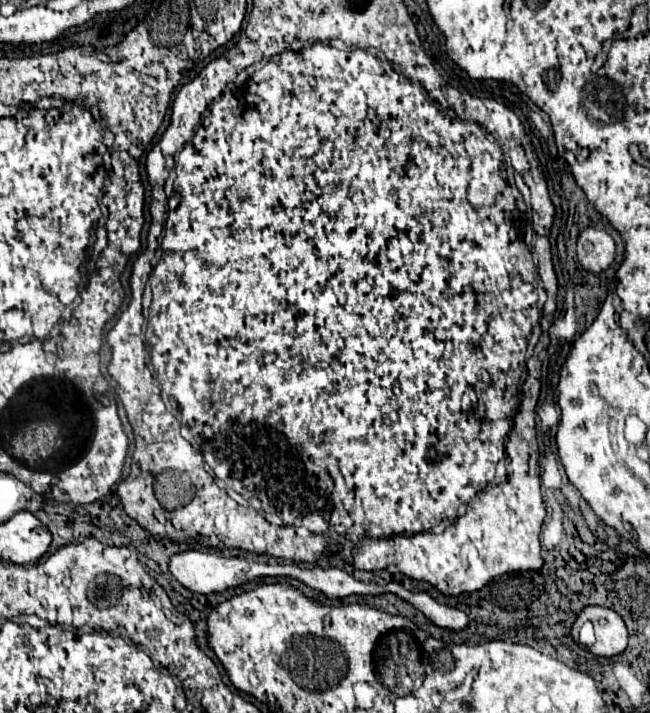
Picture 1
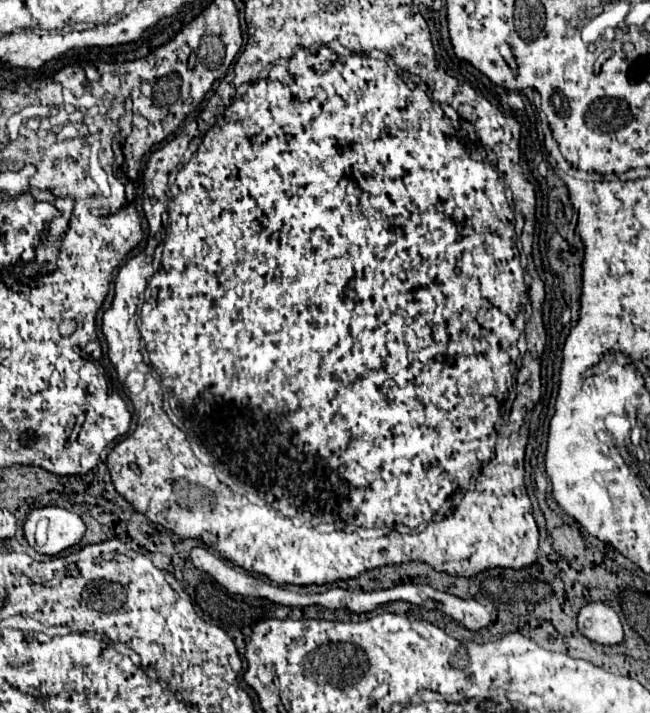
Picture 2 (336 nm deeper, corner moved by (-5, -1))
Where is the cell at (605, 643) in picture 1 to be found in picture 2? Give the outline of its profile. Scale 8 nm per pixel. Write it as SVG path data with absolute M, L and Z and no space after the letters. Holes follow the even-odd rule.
M588 603L578 613L578 629L584 637L600 645L618 645L624 639L622 623L606 603Z

